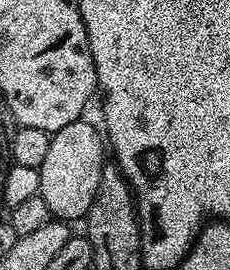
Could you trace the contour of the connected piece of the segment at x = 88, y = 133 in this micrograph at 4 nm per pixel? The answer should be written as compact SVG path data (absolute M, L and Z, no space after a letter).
M86 118L73 121L65 125L65 129L54 132L49 141L49 154L45 161L41 161L39 169L39 196L49 205L52 216L59 221L82 220L89 213L89 205L93 205L93 197L97 197L97 185L101 185L101 173L105 166L103 160L103 147L105 151L105 139L100 128L87 123Z

